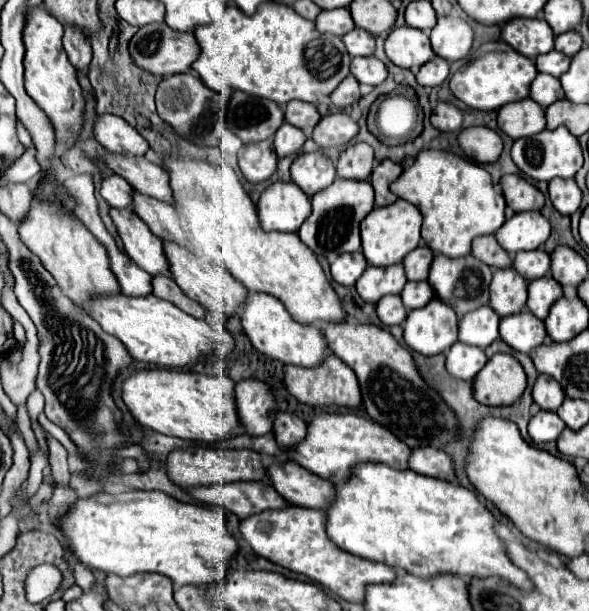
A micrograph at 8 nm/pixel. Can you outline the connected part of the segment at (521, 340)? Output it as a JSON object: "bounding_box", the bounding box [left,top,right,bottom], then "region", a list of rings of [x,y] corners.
{"bounding_box":[499,310,547,354],"region":[[[529,310],[501,318],[499,334],[513,350],[525,352],[525,354],[541,346],[547,336],[543,322],[535,318]]]}

